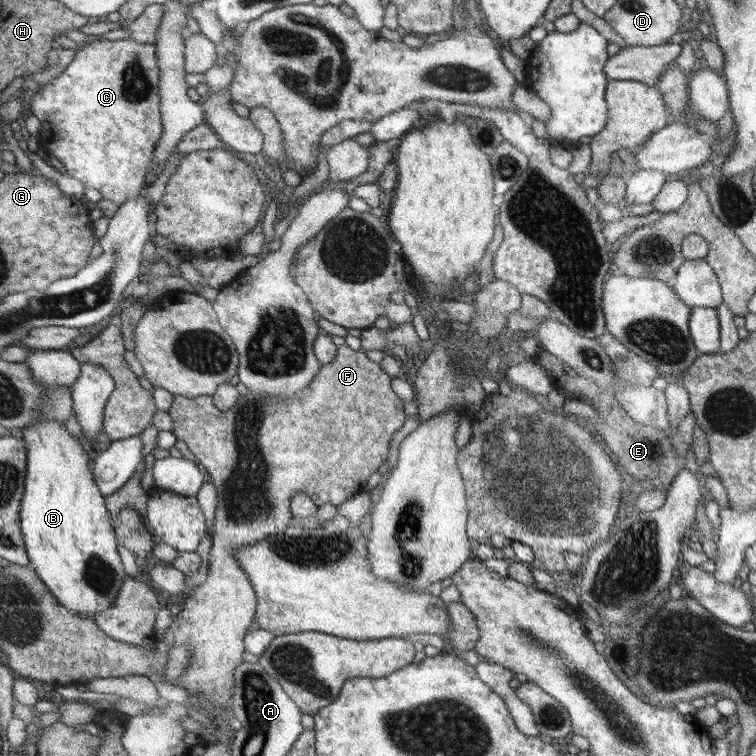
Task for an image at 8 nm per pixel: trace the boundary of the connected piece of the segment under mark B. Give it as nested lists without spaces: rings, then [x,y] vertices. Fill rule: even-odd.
[[[41,418],[31,426],[16,431],[16,435],[24,441],[24,447],[27,448],[27,471],[18,527],[29,567],[66,609],[92,620],[95,614],[105,610],[112,603],[126,574],[123,574],[115,550],[114,528],[109,524],[109,514],[105,510],[103,496],[96,482],[93,482],[89,470],[89,458],[85,456],[77,438],[73,438],[63,424],[53,420]]]

